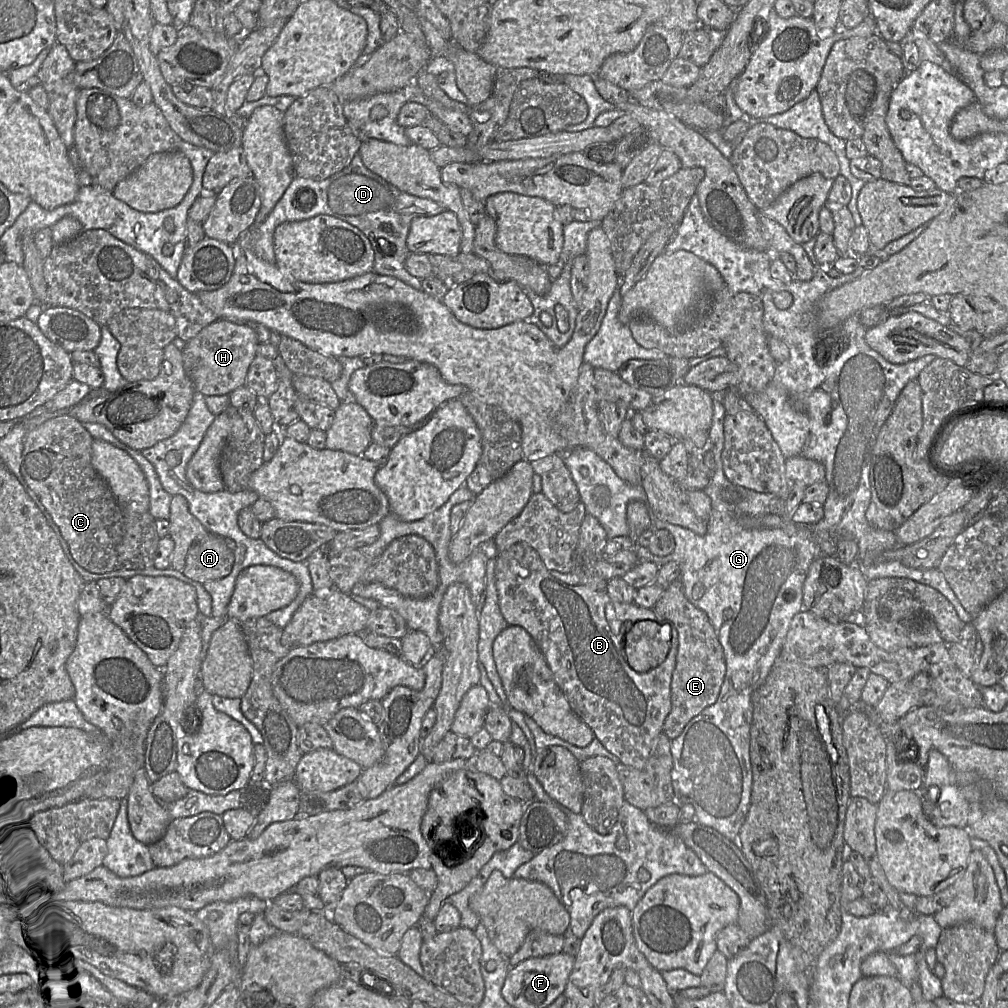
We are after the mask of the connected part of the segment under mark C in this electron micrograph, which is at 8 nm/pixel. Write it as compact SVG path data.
M72 416L48 420L24 439L21 474L67 542L71 561L92 574L154 568L159 543L149 511L123 508L91 463L94 438Z

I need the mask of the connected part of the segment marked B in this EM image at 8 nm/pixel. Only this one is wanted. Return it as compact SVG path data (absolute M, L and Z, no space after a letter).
M517 543L512 545L508 549L498 553L495 560L495 577L498 590L499 605L501 613L506 622L511 626L516 625L523 627L531 635L531 637L534 639L535 643L541 650L542 654L544 655L548 666L552 671L554 680L567 698L571 709L592 729L595 738L599 740L609 752L617 756L622 764L637 769L644 768L652 754L653 748L659 735L663 732L663 726L666 717L671 711L671 680L673 671L675 669L676 656L678 651L678 635L675 628L670 631L670 637L668 638L670 650L666 659L656 668L645 673L639 673L633 670L626 661L623 651L623 638L626 632L633 626L633 624L639 621L654 621L661 627L664 627L665 624L668 622L664 622L662 619L658 618L653 609L643 608L634 603L619 603L613 600L606 593L606 591L595 590L588 585L578 584L573 586L561 582L560 580L553 577L553 575L549 572L537 551L526 543Z

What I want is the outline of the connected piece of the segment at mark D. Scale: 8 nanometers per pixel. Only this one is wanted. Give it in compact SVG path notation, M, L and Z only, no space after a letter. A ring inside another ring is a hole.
M357 153L346 168L333 174L327 179L314 180L295 177L287 187L286 191L272 212L255 229L254 252L260 259L263 259L270 264L275 264L276 259L274 253L273 236L277 226L285 222L303 221L318 215L328 215L354 226L367 237L374 251L373 272L382 276L394 277L411 286L412 288L422 291L422 280L410 275L405 269L405 260L410 253L406 245L410 224L414 218L435 216L444 210L446 209L438 205L436 202L430 199L419 198L404 193L377 174L374 174L364 166L359 153ZM300 194L304 195L304 198L301 199L302 205L305 207L308 206L308 208L301 209L298 207L297 199Z

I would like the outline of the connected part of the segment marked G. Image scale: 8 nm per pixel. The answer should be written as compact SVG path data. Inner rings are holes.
M695 193L695 194L692 196L692 198L691 198L691 200L690 200L690 202L689 202L688 208L687 208L687 210L686 210L686 212L685 212L685 214L684 214L684 217L683 217L681 223L680 223L680 224L678 225L678 227L676 228L676 233L675 233L675 235L674 235L674 236L672 237L672 239L667 243L667 245L666 245L665 248L664 248L664 252L663 252L663 253L665 253L665 254L667 254L667 255L670 255L670 254L672 254L672 253L674 253L674 252L677 252L677 251L679 251L679 250L685 250L685 251L691 252L691 253L695 254L696 256L698 256L699 258L703 259L704 261L708 262L709 264L713 265L713 266L719 271L719 273L721 274L721 276L723 277L723 279L724 279L724 281L725 281L727 287L730 289L730 291L732 291L733 293L747 292L747 293L750 293L750 294L756 295L756 296L758 296L758 297L761 299L761 301L762 301L762 303L763 303L763 308L764 308L764 313L763 313L763 328L764 328L764 330L765 330L765 333L766 333L768 336L773 336L773 337L776 337L776 338L782 340L782 341L783 341L783 342L789 347L789 349L790 349L790 356L789 356L789 358L788 358L786 361L784 361L784 362L782 362L782 363L776 365L776 371L775 371L774 377L773 377L772 380L769 382L769 384L765 387L764 390L762 390L762 391L755 391L755 390L753 390L752 387L750 387L749 385L744 384L744 383L742 383L742 382L741 382L739 385L737 385L737 386L734 388L734 390L735 390L735 391L736 391L736 392L737 392L737 393L738 393L738 394L739 394L739 395L740 395L740 396L741 396L746 402L748 402L748 403L751 405L751 407L753 408L753 410L754 410L754 411L759 415L759 417L765 422L766 426L768 427L769 431L771 432L771 435L772 435L773 439L774 439L774 440L776 441L776 443L779 445L779 447L780 447L780 449L781 449L781 452L782 452L782 454L784 455L784 457L785 457L786 459L791 458L791 457L795 457L795 456L801 456L801 457L804 457L804 458L807 458L807 459L811 459L811 460L818 461L818 462L820 462L820 463L822 463L822 464L824 465L824 467L825 467L825 479L824 479L824 481L826 482L826 484L827 484L827 486L828 486L828 495L827 495L827 499L826 499L826 501L823 503L824 516L823 516L823 518L822 518L819 522L813 524L813 525L811 526L811 528L808 529L808 530L806 530L806 531L799 531L799 532L796 533L796 534L788 534L787 532L785 532L785 531L782 530L782 529L745 529L745 528L743 528L743 527L738 523L737 518L736 518L736 515L735 515L735 513L734 513L732 507L734 507L736 510L739 510L739 511L741 511L741 512L745 512L745 513L748 513L748 514L752 514L752 515L769 514L769 513L771 513L771 514L777 514L777 515L785 515L785 501L784 501L783 499L779 498L778 496L774 495L774 494L770 494L770 493L758 493L758 492L754 492L754 491L746 490L746 489L744 489L744 488L742 488L742 487L735 487L736 489L738 489L738 490L741 491L741 498L740 498L739 502L737 502L737 504L730 504L730 503L726 502L726 501L723 499L723 497L722 497L722 491L723 491L726 487L728 487L728 486L732 486L732 485L731 485L731 483L729 482L729 480L726 478L726 476L725 476L725 474L724 474L724 471L723 471L723 464L722 464L722 450L723 450L723 447L724 447L724 425L723 425L723 421L724 421L724 417L725 417L725 415L726 415L727 413L726 413L726 411L725 411L725 409L724 409L722 403L720 402L720 395L721 395L721 394L718 394L717 396L714 397L714 414L713 414L713 418L712 418L712 425L711 425L711 428L708 430L708 440L709 440L709 442L708 442L708 444L707 444L707 451L710 451L710 452L712 453L713 458L714 458L714 461L715 461L715 469L714 469L714 470L712 471L712 473L711 473L711 482L710 482L710 484L709 484L709 485L703 490L703 491L705 491L705 493L710 497L710 499L711 499L711 506L712 506L711 515L710 515L710 517L709 517L709 519L708 519L708 521L707 521L707 532L706 532L704 535L698 535L698 534L694 533L693 531L691 531L691 530L689 530L689 529L686 529L686 528L683 528L683 527L681 527L681 526L678 526L678 525L675 525L675 524L671 524L671 523L668 523L668 522L665 522L665 521L660 521L660 520L655 520L655 519L653 519L653 521L652 521L652 529L665 529L665 530L669 531L670 534L673 536L673 538L674 538L674 540L675 540L675 549L673 550L673 552L672 552L671 554L669 554L669 555L667 555L667 556L664 556L664 557L660 557L660 556L654 556L654 555L652 555L652 554L648 551L647 548L636 548L636 549L639 549L639 555L638 555L639 561L638 561L638 562L645 562L645 560L647 560L647 561L649 561L649 562L655 563L656 565L658 565L658 566L660 567L660 566L662 566L662 565L664 565L664 564L670 562L670 561L675 561L675 562L677 562L677 563L680 565L680 578L679 578L679 579L680 579L681 582L682 582L682 585L683 585L683 587L684 587L684 592L685 592L685 595L686 595L687 599L688 599L692 604L694 604L696 607L698 607L700 610L702 610L702 611L704 611L704 612L706 613L706 615L707 615L707 617L709 618L709 620L710 620L711 624L713 625L714 629L718 632L719 642L720 642L721 646L723 647L724 656L725 656L725 663L726 663L726 673L725 673L725 678L724 678L723 684L722 684L722 686L721 686L721 690L720 690L720 693L719 693L719 696L718 696L717 701L716 701L714 704L712 704L712 705L706 707L706 708L705 708L700 714L698 714L698 715L695 716L693 719L691 719L691 720L688 722L688 724L685 726L685 728L684 728L684 730L682 731L682 733L681 733L677 738L671 740L671 754L672 754L672 759L673 759L673 768L672 768L672 772L671 772L671 778L672 778L672 786L673 786L673 789L674 789L674 794L675 794L675 801L676 801L676 803L678 803L679 805L683 805L683 804L691 804L691 805L695 808L695 811L696 811L695 820L696 820L697 822L699 822L700 824L703 824L703 825L705 825L705 826L709 826L709 827L714 828L715 830L717 830L718 832L720 832L721 834L723 834L724 836L726 836L728 839L730 839L731 841L733 841L734 843L736 843L737 846L738 846L738 835L739 835L739 831L740 831L740 828L741 828L741 826L743 825L743 823L744 823L744 821L745 821L745 818L746 818L746 816L747 816L747 813L748 813L748 810L749 810L749 807L750 807L750 803L751 803L752 769L751 769L751 760L750 760L750 728L751 728L752 719L753 719L752 694L753 694L753 693L754 693L754 692L755 692L755 691L756 691L756 690L757 690L757 689L758 689L763 683L764 683L764 682L765 682L766 678L768 677L768 675L769 675L769 673L770 673L770 670L773 668L773 666L775 665L776 661L777 661L778 658L779 658L779 655L780 655L780 653L781 653L782 646L783 646L783 644L784 644L785 638L786 638L787 633L788 633L788 631L789 631L790 624L791 624L791 621L792 621L793 617L803 609L803 586L804 586L804 581L805 581L805 579L806 579L806 577L807 577L807 574L808 574L808 571L809 571L809 567L810 567L811 563L812 563L815 559L817 559L817 558L820 557L820 556L836 555L836 553L837 553L837 542L838 542L838 540L839 540L840 538L842 538L842 537L853 537L853 539L855 539L856 542L857 542L857 544L858 544L858 563L856 563L856 564L859 565L859 567L860 567L860 569L861 569L863 575L865 575L865 577L866 577L868 580L878 579L878 578L886 578L886 577L895 577L895 578L907 578L907 579L912 579L912 580L914 580L914 581L916 581L916 582L918 582L918 583L921 583L921 584L924 584L924 585L928 585L928 586L930 586L930 587L936 589L937 591L939 591L942 595L944 595L944 596L950 601L950 603L953 605L953 607L955 608L955 610L956 610L956 612L957 612L959 618L960 618L962 621L964 621L964 622L966 622L966 623L970 623L970 622L972 621L972 619L973 619L973 616L972 616L969 612L967 612L967 611L965 610L965 608L962 606L962 604L960 603L959 599L957 598L957 596L955 595L954 591L953 591L952 588L950 587L950 585L949 585L949 583L947 582L947 580L946 580L945 576L943 575L943 573L941 573L937 568L921 570L921 569L916 569L916 568L910 568L910 567L907 567L907 566L905 566L905 565L903 565L902 563L897 562L897 561L889 561L889 562L884 562L884 563L879 563L879 564L873 564L873 565L862 565L862 564L860 564L860 562L859 562L859 560L861 560L861 557L864 557L865 554L870 554L870 552L883 552L883 551L885 551L885 550L893 549L893 548L895 548L896 546L899 545L899 543L898 543L898 539L897 539L897 536L895 535L894 531L883 530L883 529L877 529L877 528L872 527L872 526L869 524L869 522L867 521L866 516L865 516L865 513L866 513L866 511L867 511L867 509L868 509L868 507L869 507L870 501L871 501L870 469L871 469L871 460L872 460L873 448L874 448L874 446L875 446L875 443L876 443L876 440L877 440L878 434L879 434L879 432L880 432L882 426L884 425L885 421L887 420L887 418L889 417L889 415L891 414L891 412L892 412L892 410L893 410L893 408L894 408L894 405L895 405L895 403L896 403L896 400L898 399L898 397L899 397L901 391L903 390L903 388L904 388L904 387L907 385L907 383L910 382L911 380L917 379L918 376L919 376L919 374L921 373L921 371L922 371L926 366L928 366L933 360L935 360L935 358L937 358L937 356L935 356L935 355L933 355L933 354L928 354L928 355L925 355L925 356L920 357L920 358L918 358L918 359L915 359L915 360L909 361L909 362L907 362L907 363L905 363L905 364L893 364L893 363L887 361L887 360L886 360L886 359L885 359L880 353L878 353L877 351L875 351L874 349L872 349L872 348L866 343L866 341L865 341L865 334L866 334L866 331L867 331L868 328L863 327L863 326L860 324L860 320L859 320L859 318L858 318L857 316L850 317L850 318L848 318L845 322L843 322L841 325L838 325L837 327L835 327L835 331L836 331L836 332L828 332L828 331L825 331L825 332L818 332L818 331L816 331L815 310L816 310L817 303L818 303L818 301L822 298L822 296L823 296L824 294L826 294L827 292L829 292L829 291L831 291L831 290L833 290L833 289L835 289L835 288L837 288L837 287L840 287L840 286L844 285L845 283L848 283L848 282L851 282L851 281L857 279L857 278L860 277L862 274L864 274L864 273L866 273L866 272L872 270L873 268L875 268L875 267L876 267L876 266L877 266L882 260L881 260L880 258L878 258L877 256L866 254L866 255L860 256L860 257L858 258L858 264L857 264L857 267L856 267L856 269L855 269L853 272L851 272L851 273L849 273L849 274L841 274L841 275L838 276L838 277L830 277L830 276L825 272L825 267L819 266L819 265L817 264L817 262L816 262L816 258L815 258L815 255L814 255L814 245L815 245L815 238L812 238L811 240L809 240L809 241L807 241L807 242L805 242L805 243L802 244L803 249L804 249L805 252L807 253L807 255L808 255L809 259L811 260L811 262L813 263L813 265L815 266L814 276L813 276L813 278L812 278L811 280L809 280L809 281L801 281L801 280L798 280L798 279L794 278L794 279L793 279L791 282L789 282L789 283L784 283L784 282L781 282L781 281L779 281L779 280L775 280L775 279L773 279L773 278L771 277L771 275L770 275L770 271L769 271L769 269L770 269L770 262L771 262L771 260L772 260L772 256L773 256L773 255L770 254L770 252L768 252L768 251L758 251L758 250L754 250L754 249L744 248L744 247L742 247L742 246L740 246L740 245L738 245L738 244L732 242L732 241L729 240L727 237L725 237L725 236L722 235L720 232L718 232L718 231L717 231L715 228L713 228L713 227L707 222L707 220L705 219L705 217L704 217L704 215L703 215L703 213L702 213L701 207L700 207L700 202L699 202L698 196L697 196L697 194ZM781 291L789 292L789 293L792 295L792 298L793 298L793 301L792 301L791 305L790 305L788 308L785 308L785 309L779 309L779 308L777 308L776 305L774 304L774 301L773 301L773 294L774 294L775 292L781 292ZM827 334L828 334L828 336L830 336L830 337L831 337L831 336L834 336L834 338L833 338L832 340L830 340L828 343L826 343L826 344L829 344L829 346L823 345L823 346L821 346L821 347L815 348L816 345L817 345L817 343L818 343L818 339L821 338L821 337L823 337L823 336L826 337ZM727 608L731 608L731 609L734 611L734 615L733 615L733 617L732 617L731 619L729 619L728 621L726 621L726 619L724 618L724 610L727 609Z

